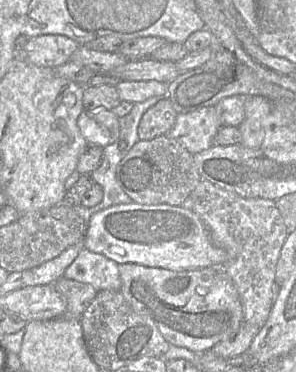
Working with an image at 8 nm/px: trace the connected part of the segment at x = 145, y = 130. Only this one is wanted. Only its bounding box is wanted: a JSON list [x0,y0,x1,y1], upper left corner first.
[137,99,178,141]

